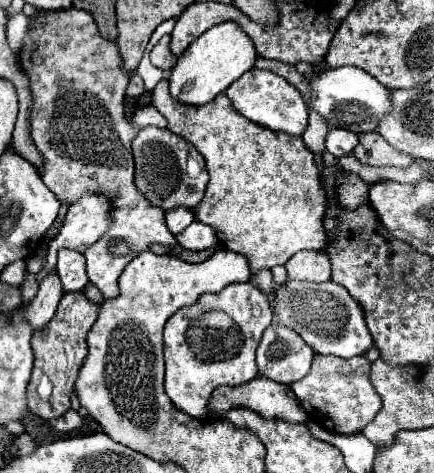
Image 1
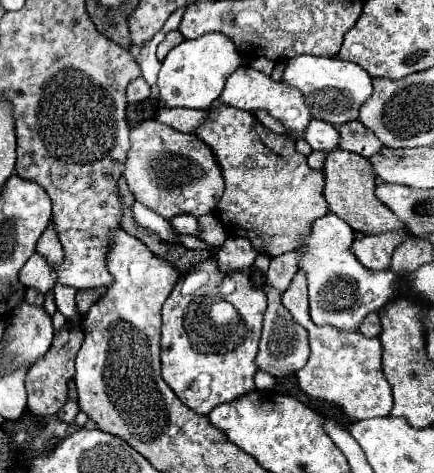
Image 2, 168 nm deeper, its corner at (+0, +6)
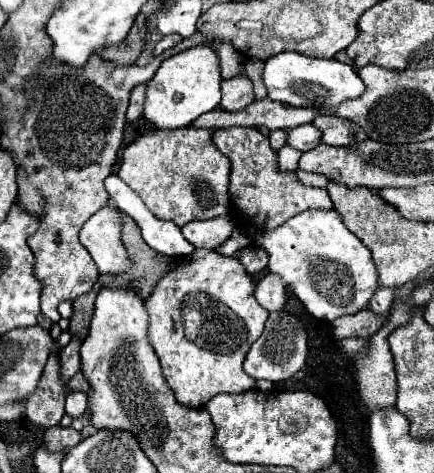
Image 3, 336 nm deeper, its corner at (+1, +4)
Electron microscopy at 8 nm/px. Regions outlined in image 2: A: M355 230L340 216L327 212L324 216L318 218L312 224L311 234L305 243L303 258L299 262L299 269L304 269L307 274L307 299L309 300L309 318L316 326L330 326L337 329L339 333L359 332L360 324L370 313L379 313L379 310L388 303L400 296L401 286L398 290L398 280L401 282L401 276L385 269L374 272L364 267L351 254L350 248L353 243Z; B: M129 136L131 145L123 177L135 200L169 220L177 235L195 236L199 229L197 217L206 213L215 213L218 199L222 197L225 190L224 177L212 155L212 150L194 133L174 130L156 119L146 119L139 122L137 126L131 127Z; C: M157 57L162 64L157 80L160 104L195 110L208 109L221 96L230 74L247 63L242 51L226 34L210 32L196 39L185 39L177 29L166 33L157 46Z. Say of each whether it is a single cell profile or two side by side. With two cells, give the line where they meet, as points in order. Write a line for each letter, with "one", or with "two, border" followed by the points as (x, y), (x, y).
A: one
B: two, border (196, 217), (191, 213), (178, 213), (169, 221)
C: two, border (184, 38), (163, 58), (161, 63)

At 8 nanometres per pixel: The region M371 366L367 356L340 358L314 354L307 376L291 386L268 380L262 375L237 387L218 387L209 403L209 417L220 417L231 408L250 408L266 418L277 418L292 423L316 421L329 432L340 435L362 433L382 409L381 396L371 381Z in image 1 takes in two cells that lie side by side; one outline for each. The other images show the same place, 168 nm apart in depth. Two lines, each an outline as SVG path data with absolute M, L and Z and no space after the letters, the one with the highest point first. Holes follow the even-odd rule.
M315 353L310 372L291 384L290 390L304 407L309 419L321 424L329 432L340 435L362 433L363 428L382 409L381 396L371 381L371 366L365 355L344 359Z
M262 375L246 382L237 387L218 387L212 395L209 403L209 417L220 417L224 412L230 411L231 408L250 408L253 412L266 418L277 418L292 423L306 423L309 419L304 407L299 404L295 398L290 386L273 382Z

